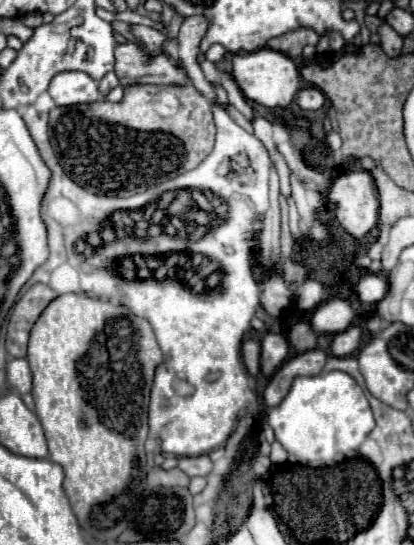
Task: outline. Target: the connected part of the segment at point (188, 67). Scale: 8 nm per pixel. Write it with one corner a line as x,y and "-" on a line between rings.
187,17
183,21
179,37
177,37
177,55
179,55
179,61
183,63
189,79
197,87
197,90
205,95
211,103
219,103
213,87
203,77
203,71
197,63
199,43
201,43
205,31
207,31
205,17

